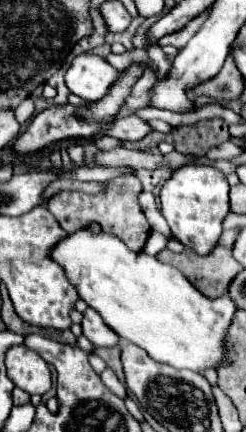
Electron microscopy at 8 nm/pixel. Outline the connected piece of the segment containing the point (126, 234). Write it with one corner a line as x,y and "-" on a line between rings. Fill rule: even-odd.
126,175
126,177
118,177
118,179
108,181
108,193
86,195
86,193
76,193
76,191
62,191
62,193
54,195
46,207
58,219
58,223
62,225
64,231
74,233
74,231
82,229
84,225
96,221
102,225
104,233
110,233
110,235
122,239
130,251
138,253
144,249
146,239
150,235
150,225
136,203
136,195
140,191
142,191
140,181
134,175

